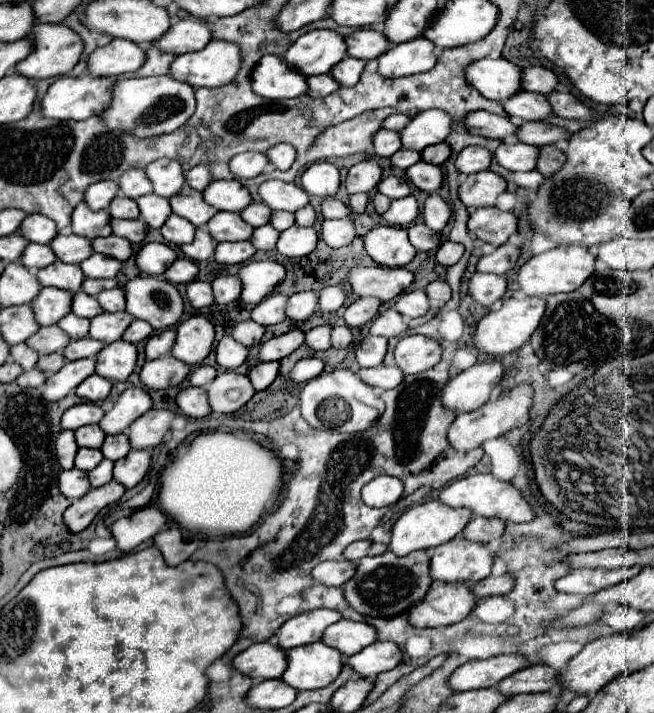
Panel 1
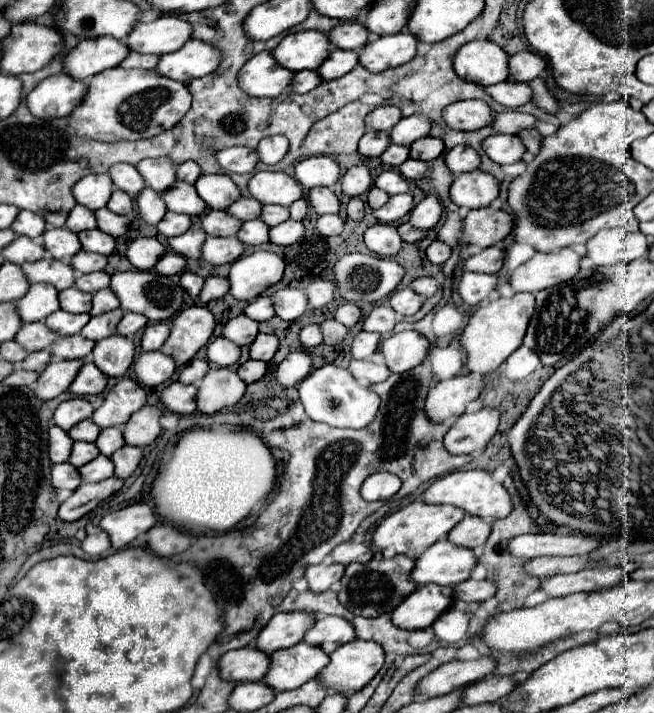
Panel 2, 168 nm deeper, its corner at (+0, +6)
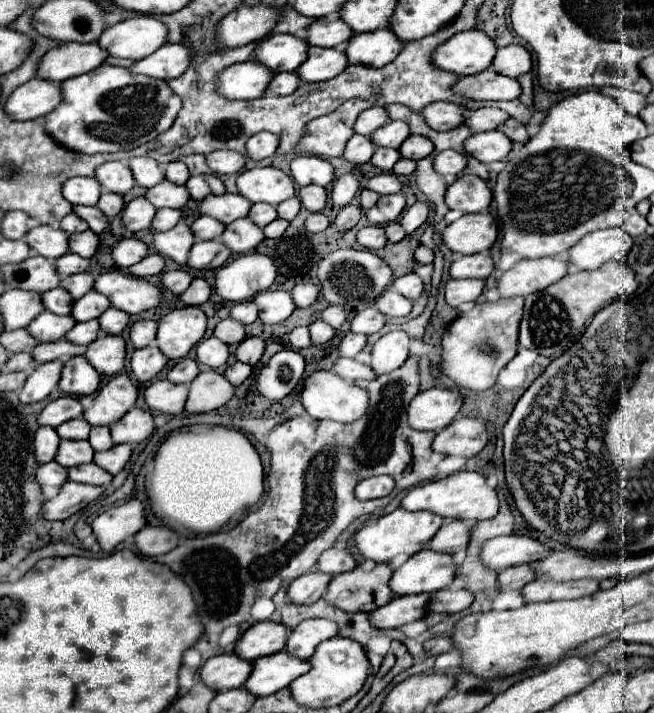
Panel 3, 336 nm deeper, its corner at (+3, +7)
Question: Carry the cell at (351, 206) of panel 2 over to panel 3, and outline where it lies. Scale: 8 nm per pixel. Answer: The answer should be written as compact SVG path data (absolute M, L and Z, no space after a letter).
M348 204L338 212L334 226L336 226L336 230L346 232L346 230L352 230L358 224L358 220L360 220L360 208L354 204Z

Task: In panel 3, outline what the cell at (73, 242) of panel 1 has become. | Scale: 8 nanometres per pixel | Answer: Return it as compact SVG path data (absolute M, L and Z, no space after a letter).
M36 226L26 232L24 242L32 248L34 254L44 258L60 258L68 252L68 236L52 226Z

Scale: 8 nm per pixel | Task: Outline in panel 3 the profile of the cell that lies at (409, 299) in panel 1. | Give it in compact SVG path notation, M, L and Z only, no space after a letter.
M386 290L378 296L376 300L376 310L380 310L384 316L406 316L412 310L412 302L408 302L408 298L400 296L394 290Z

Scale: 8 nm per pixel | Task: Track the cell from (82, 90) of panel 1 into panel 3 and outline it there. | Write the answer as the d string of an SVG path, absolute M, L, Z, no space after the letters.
M32 78L18 86L6 100L4 112L12 120L42 118L60 102L60 86L50 80Z

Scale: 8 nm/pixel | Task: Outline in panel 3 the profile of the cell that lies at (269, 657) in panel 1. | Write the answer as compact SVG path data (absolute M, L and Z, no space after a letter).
M220 654L206 660L206 664L200 670L200 678L208 688L222 692L222 690L240 688L248 678L250 670L252 670L252 664L242 660L240 656Z

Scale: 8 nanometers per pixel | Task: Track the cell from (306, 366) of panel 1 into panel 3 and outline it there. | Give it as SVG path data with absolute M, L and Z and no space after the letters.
M294 350L274 354L256 378L256 390L266 400L282 400L288 396L304 374L304 358Z

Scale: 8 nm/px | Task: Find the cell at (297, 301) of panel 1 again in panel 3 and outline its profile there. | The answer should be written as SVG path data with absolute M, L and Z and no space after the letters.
M266 290L266 292L260 292L256 294L254 298L260 314L258 318L264 322L264 324L278 324L278 322L284 322L292 312L294 312L294 304L292 304L292 296L290 292L284 292L284 290Z

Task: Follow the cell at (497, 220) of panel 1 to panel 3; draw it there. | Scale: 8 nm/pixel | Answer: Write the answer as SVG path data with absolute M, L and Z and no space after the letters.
M464 214L456 222L448 224L442 232L442 242L454 254L478 254L488 250L498 236L498 226L492 214Z

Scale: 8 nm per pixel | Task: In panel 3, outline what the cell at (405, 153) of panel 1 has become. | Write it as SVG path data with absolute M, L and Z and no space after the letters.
M376 148L370 164L384 170L384 172L390 172L392 166L396 164L396 160L400 160L400 152L394 150L394 148Z

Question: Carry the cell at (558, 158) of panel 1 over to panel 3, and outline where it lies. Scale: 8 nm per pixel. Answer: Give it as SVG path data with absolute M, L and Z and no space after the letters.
M508 118L506 122L502 122L502 124L498 126L498 130L504 132L512 142L520 142L520 144L524 144L524 142L528 140L528 132L526 132L524 124L520 124L520 122L514 120L514 118Z

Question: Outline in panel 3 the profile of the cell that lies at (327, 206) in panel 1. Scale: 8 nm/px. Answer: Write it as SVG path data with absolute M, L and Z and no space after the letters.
M310 184L310 186L304 186L300 188L300 202L304 208L308 208L310 212L320 212L324 206L326 206L326 190L322 186L316 186L316 184Z

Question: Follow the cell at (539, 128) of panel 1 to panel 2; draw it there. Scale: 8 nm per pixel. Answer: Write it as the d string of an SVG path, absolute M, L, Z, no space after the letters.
M503 111L503 113L497 113L493 127L497 133L517 135L523 129L533 129L537 123L539 123L539 119L533 115L519 113L519 111Z

